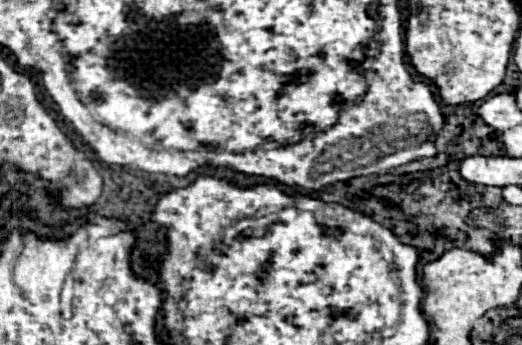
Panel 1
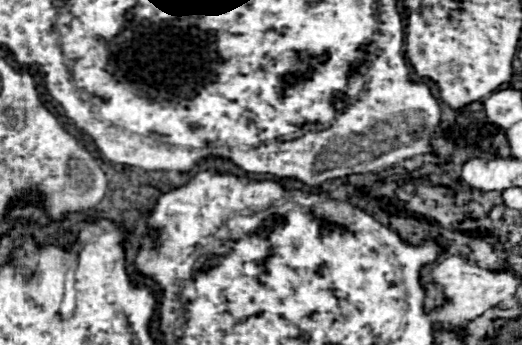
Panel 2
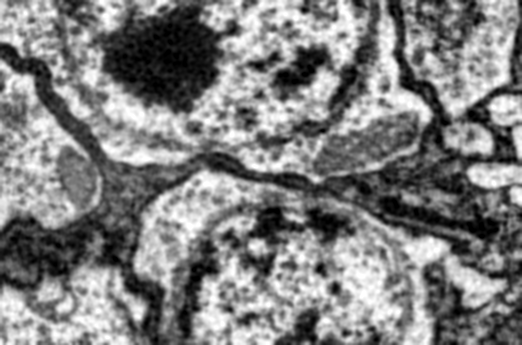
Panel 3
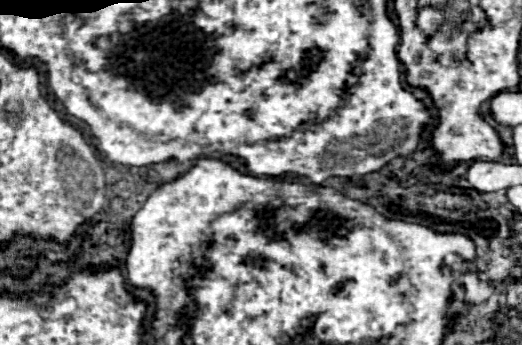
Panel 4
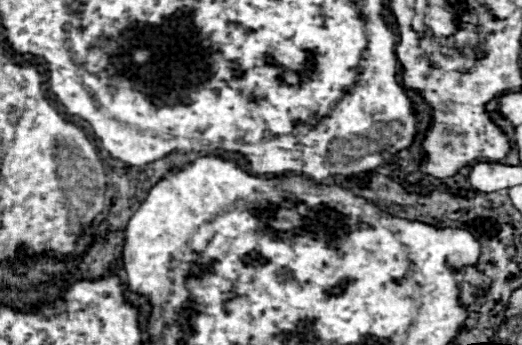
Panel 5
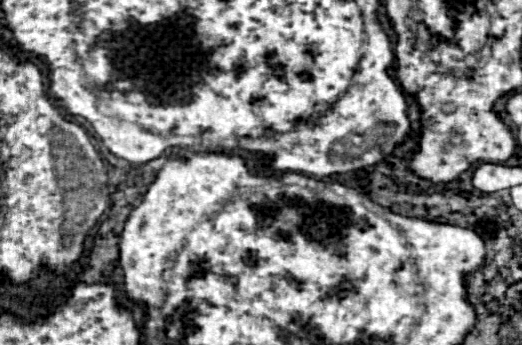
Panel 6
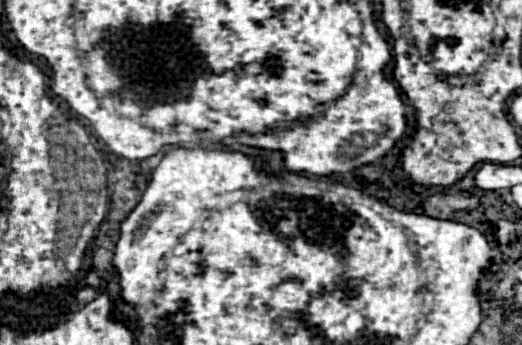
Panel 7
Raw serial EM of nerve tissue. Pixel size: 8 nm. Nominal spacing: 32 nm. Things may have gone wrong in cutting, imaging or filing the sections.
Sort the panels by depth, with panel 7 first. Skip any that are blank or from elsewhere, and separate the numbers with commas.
7, 6, 5, 4, 3, 2, 1

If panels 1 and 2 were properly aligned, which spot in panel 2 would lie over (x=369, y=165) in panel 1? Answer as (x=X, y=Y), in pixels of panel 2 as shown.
(x=368, y=163)

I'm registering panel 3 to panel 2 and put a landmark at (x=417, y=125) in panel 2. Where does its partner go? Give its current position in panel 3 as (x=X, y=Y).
(x=416, y=128)

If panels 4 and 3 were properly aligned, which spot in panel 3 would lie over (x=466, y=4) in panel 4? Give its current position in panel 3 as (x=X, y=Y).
(x=466, y=4)

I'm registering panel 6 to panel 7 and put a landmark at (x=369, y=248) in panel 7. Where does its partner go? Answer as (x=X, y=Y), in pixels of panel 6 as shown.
(x=369, y=247)

